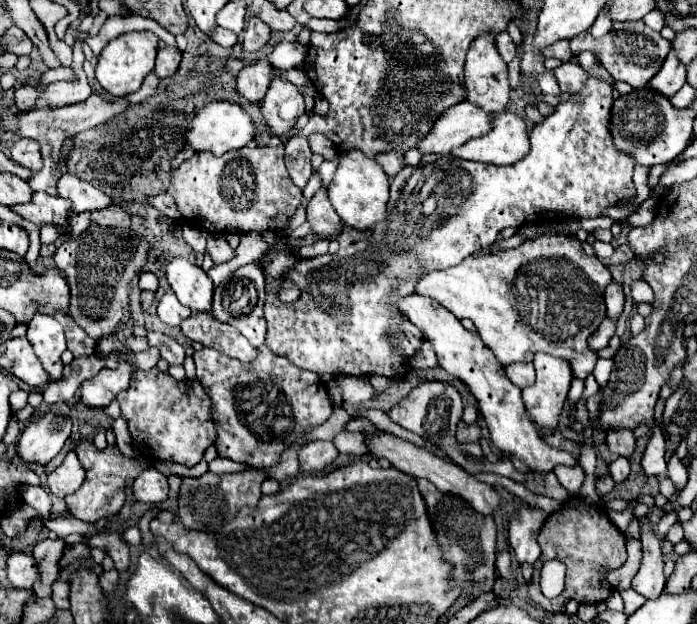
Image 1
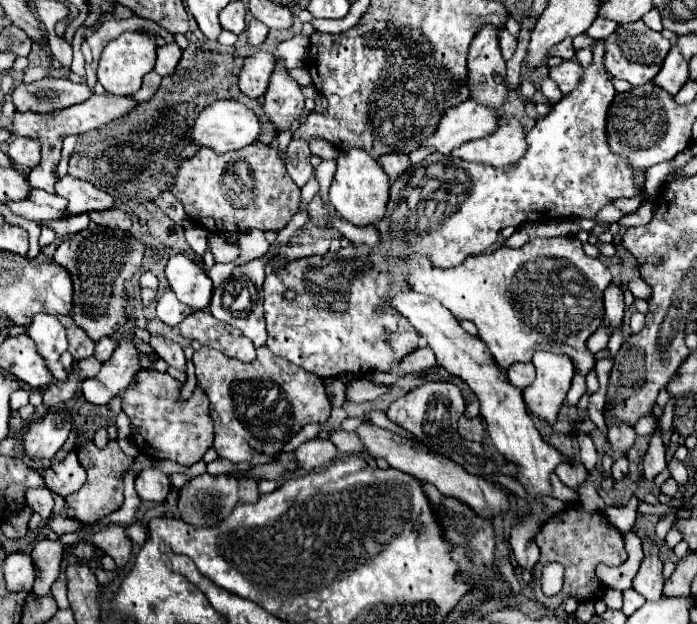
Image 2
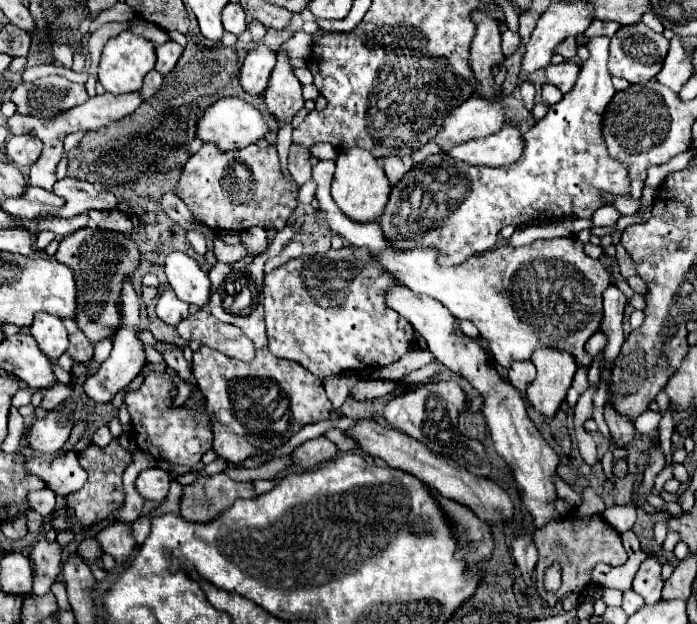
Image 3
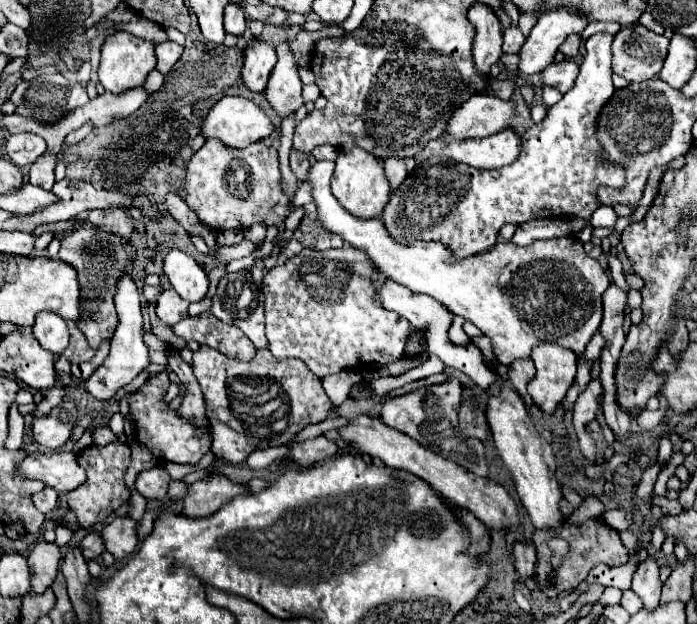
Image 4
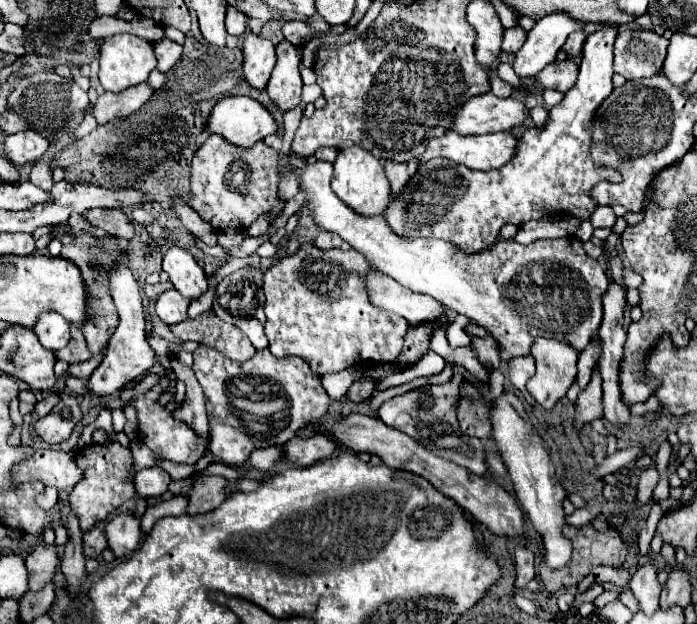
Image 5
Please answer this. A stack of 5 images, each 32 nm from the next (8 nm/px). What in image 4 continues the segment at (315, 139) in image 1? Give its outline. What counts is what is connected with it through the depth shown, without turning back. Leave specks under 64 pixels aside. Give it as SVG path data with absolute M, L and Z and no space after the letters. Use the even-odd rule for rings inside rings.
M318 146L312 150L312 156L316 160L336 160L338 158L338 150L332 146Z

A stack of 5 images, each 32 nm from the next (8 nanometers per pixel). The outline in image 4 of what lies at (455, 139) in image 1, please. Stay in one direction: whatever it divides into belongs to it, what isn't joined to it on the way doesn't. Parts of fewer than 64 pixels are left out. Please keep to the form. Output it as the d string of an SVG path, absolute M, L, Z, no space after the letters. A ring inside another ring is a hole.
M474 94L460 106L460 110L452 112L442 138L452 136L456 140L468 140L496 134L510 126L514 114L510 102L500 100L494 94Z

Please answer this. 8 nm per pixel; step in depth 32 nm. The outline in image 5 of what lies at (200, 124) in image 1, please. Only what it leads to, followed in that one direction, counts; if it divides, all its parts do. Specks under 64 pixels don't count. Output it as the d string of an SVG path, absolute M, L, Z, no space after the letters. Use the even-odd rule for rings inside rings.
M226 96L210 112L206 120L210 134L222 136L226 142L248 148L270 134L276 134L278 124L268 110L248 96Z

